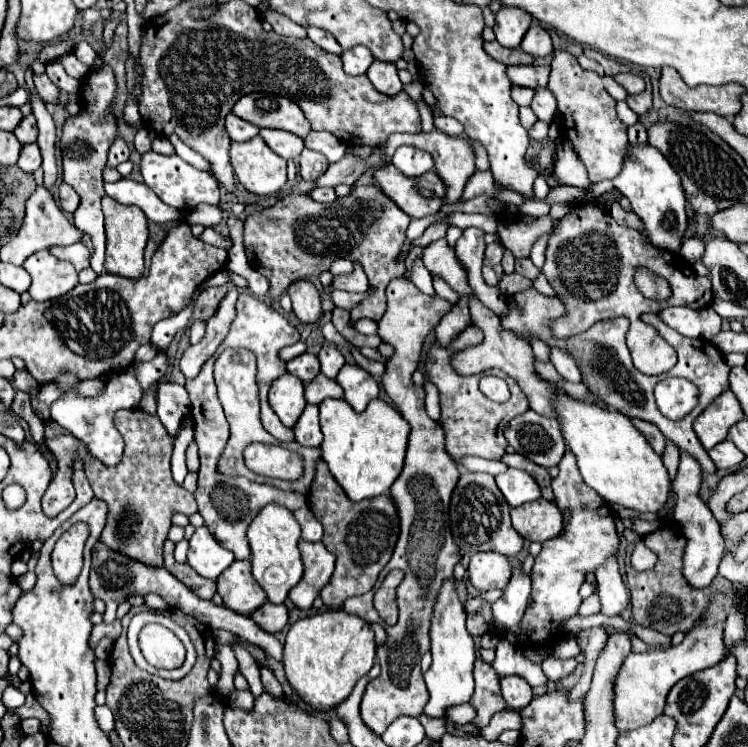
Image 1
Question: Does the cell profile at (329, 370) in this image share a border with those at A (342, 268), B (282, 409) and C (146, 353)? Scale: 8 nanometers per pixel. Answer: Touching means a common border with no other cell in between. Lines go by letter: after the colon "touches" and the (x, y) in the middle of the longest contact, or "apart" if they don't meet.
A: apart
B: apart
C: apart

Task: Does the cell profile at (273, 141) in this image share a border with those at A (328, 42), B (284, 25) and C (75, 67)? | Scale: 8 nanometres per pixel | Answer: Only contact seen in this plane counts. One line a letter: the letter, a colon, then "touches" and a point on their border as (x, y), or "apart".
A: apart
B: apart
C: apart

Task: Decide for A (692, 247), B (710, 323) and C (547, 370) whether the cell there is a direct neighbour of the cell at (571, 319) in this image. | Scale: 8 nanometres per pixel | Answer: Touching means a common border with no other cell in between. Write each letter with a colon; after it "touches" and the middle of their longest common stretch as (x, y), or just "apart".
A: touches (685, 259)
B: touches (684, 306)
C: apart

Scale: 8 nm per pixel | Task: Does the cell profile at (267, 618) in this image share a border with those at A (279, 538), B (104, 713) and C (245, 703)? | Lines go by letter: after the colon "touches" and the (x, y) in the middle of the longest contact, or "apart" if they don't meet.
A: touches (274, 602)
B: apart
C: apart

